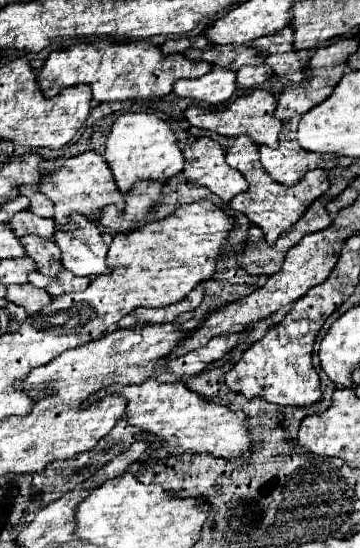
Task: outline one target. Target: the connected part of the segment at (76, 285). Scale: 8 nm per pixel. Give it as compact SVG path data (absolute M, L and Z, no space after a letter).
M67 270L61 272L59 276L55 276L55 278L47 278L47 276L39 274L39 272L33 272L29 276L29 282L33 286L37 286L37 288L45 288L51 296L61 296L61 294L71 294L71 292L85 290L89 286L91 278L79 278L79 276L75 276L75 274L67 272Z

